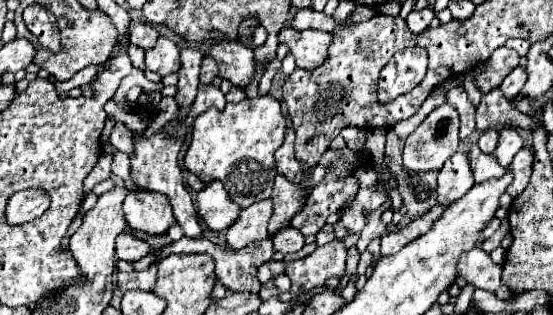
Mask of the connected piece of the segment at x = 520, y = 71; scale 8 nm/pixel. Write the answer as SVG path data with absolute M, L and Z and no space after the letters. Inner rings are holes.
M518 66L516 70L512 70L512 72L504 78L504 82L500 84L500 90L502 90L504 98L506 98L506 100L512 100L514 96L518 96L520 90L522 90L522 86L524 86L524 80L526 80L524 68Z

